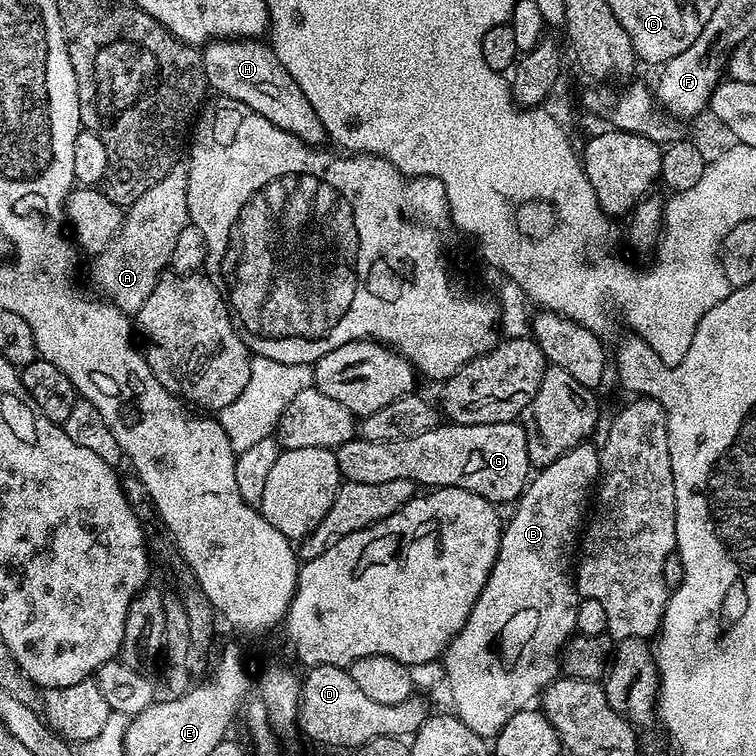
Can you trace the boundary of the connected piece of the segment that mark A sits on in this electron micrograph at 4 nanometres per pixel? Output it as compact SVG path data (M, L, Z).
M177 162L164 178L159 179L150 190L146 190L137 201L126 208L124 222L118 234L94 257L88 276L92 284L108 303L118 306L118 310L135 314L150 298L150 290L158 286L160 277L172 263L174 245L178 234L190 223L186 186L188 185L187 163Z

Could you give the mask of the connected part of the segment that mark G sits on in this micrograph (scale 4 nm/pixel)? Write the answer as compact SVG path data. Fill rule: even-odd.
M516 420L506 422L490 422L489 424L454 424L441 422L434 430L426 434L418 434L418 438L406 438L402 442L370 442L353 438L335 449L336 461L341 477L347 482L394 482L398 478L406 478L417 486L428 484L433 488L461 488L470 490L470 494L478 494L492 504L511 505L520 499L528 487L534 469L530 462L530 450L526 448L526 430L523 423Z

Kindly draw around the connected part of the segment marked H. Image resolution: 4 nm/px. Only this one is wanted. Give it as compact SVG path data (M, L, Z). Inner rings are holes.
M256 38L239 40L213 40L203 45L202 55L204 69L208 79L208 87L217 97L225 96L234 102L242 102L242 106L250 106L254 114L262 114L262 118L274 122L282 130L294 134L303 144L320 146L328 140L326 130L322 126L322 118L314 114L314 106L302 94L302 86L294 82L292 75L278 62L275 52L267 43Z

